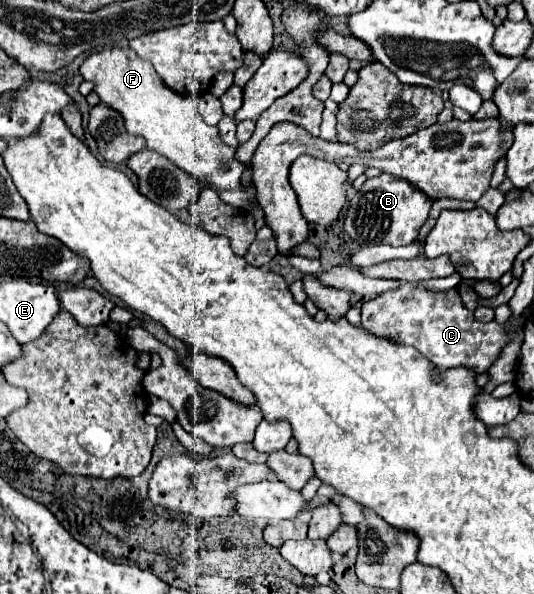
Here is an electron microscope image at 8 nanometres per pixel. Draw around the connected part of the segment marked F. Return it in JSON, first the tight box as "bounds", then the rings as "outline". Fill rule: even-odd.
{"bounds":[80,47,246,191],"outline":[[[114,47],[90,55],[80,73],[94,83],[100,101],[122,113],[130,135],[142,135],[148,149],[164,155],[176,167],[188,171],[200,185],[210,185],[216,191],[246,189],[242,177],[246,165],[236,159],[236,149],[220,139],[218,127],[206,125],[198,111],[198,95],[186,97],[162,83],[152,63],[140,59],[130,47]]]}

